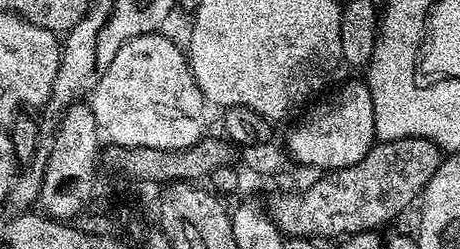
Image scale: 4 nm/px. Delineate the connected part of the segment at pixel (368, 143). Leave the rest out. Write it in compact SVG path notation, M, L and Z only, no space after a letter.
M364 81L349 82L330 102L320 102L318 101L312 107L314 110L290 132L289 143L287 143L289 157L293 159L294 163L306 168L314 166L315 169L321 170L317 172L332 172L347 168L351 164L359 164L359 160L363 160L363 156L367 156L367 152L375 144L373 101L371 100L371 92L368 85Z

